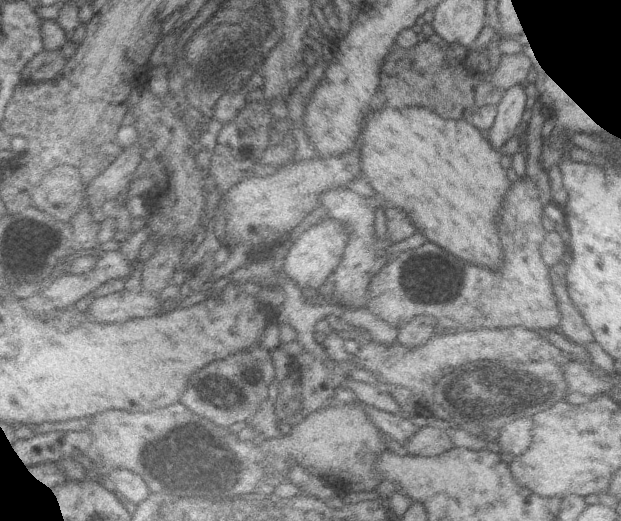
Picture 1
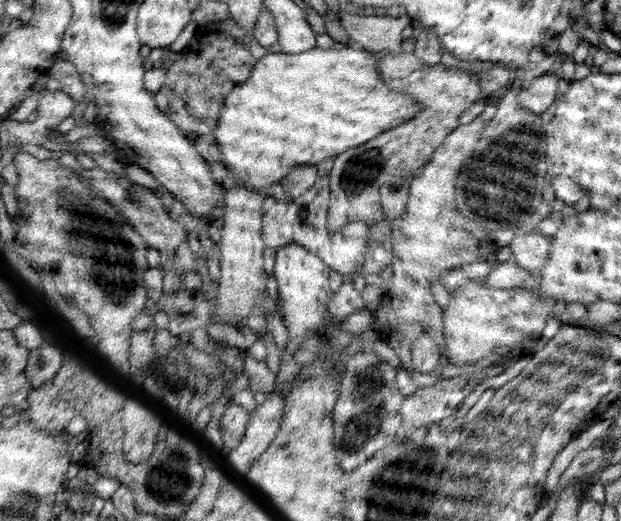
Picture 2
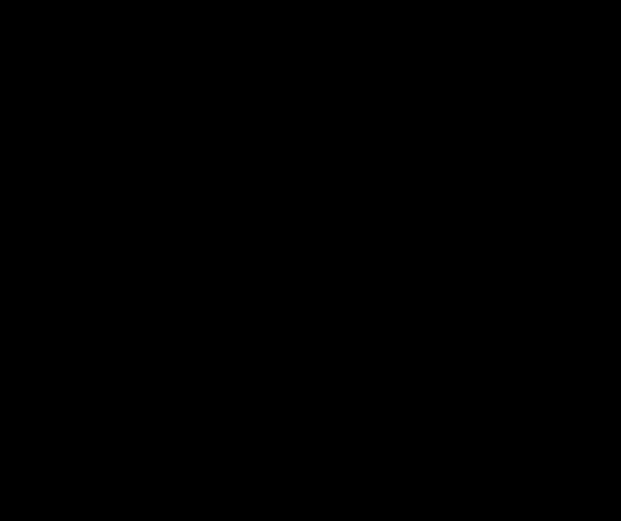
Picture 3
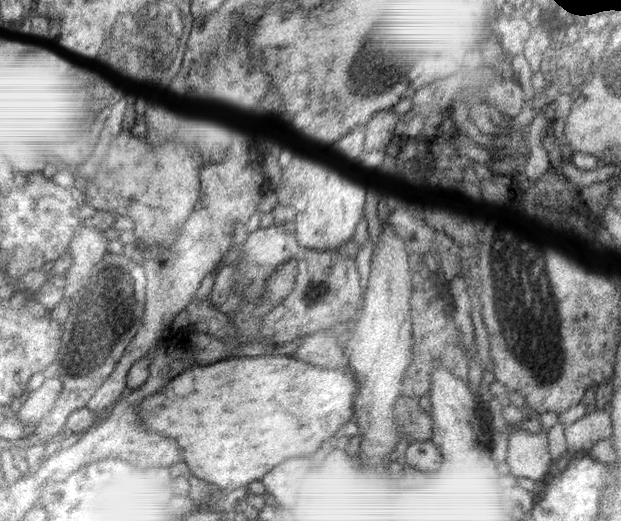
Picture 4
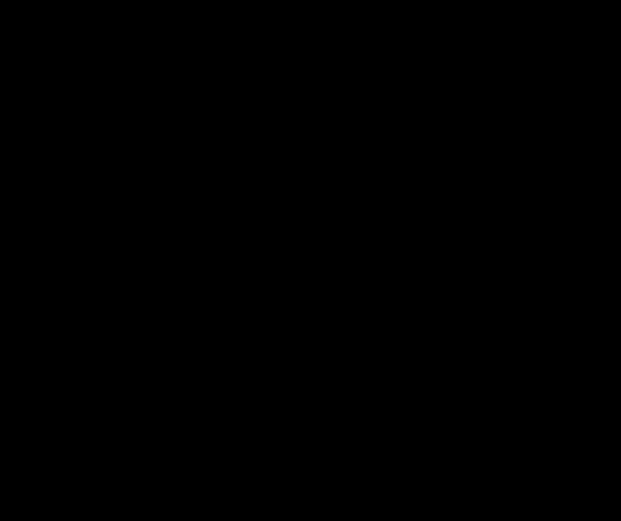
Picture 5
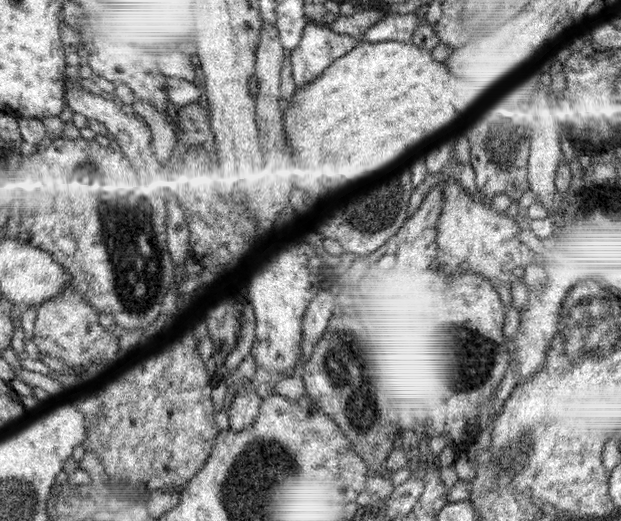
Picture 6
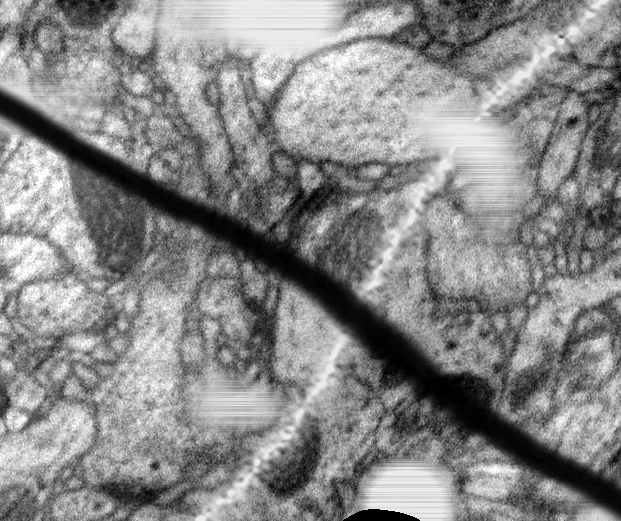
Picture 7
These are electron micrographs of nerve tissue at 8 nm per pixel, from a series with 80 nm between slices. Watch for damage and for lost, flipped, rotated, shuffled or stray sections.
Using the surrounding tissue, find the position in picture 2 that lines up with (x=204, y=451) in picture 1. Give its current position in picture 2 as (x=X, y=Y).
(x=401, y=469)

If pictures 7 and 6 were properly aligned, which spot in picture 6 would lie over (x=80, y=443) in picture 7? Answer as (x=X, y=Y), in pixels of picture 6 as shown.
(x=76, y=437)

